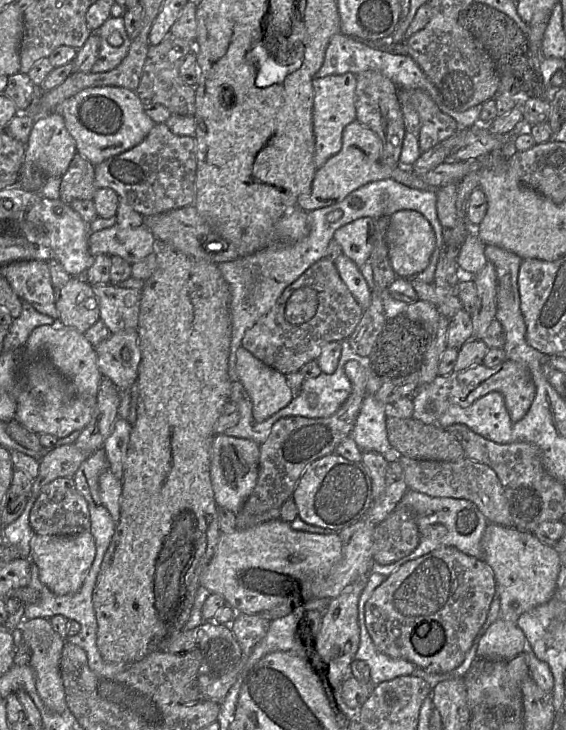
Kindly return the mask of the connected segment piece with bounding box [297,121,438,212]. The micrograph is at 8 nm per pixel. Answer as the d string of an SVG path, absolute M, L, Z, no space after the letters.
M359 121L349 123L342 132L341 150L316 170L310 191L298 197L298 207L306 212L328 207L341 202L351 192L369 182L387 178L392 178L412 188L436 192L438 187L423 181L410 168L403 166L392 168L384 164L381 153L381 140L376 133Z

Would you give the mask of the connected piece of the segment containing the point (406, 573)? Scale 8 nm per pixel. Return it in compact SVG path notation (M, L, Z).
M448 546L407 561L392 572L366 602L365 622L378 651L392 658L408 660L427 672L448 673L463 663L487 619L495 596L495 576L485 560Z

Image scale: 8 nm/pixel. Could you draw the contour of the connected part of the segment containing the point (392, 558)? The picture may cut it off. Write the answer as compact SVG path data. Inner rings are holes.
M398 506L373 534L373 560L381 565L391 564L409 555L420 543L420 532L414 511Z

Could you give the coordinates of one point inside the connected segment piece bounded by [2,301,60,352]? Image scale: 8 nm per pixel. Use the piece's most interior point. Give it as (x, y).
(29, 319)

